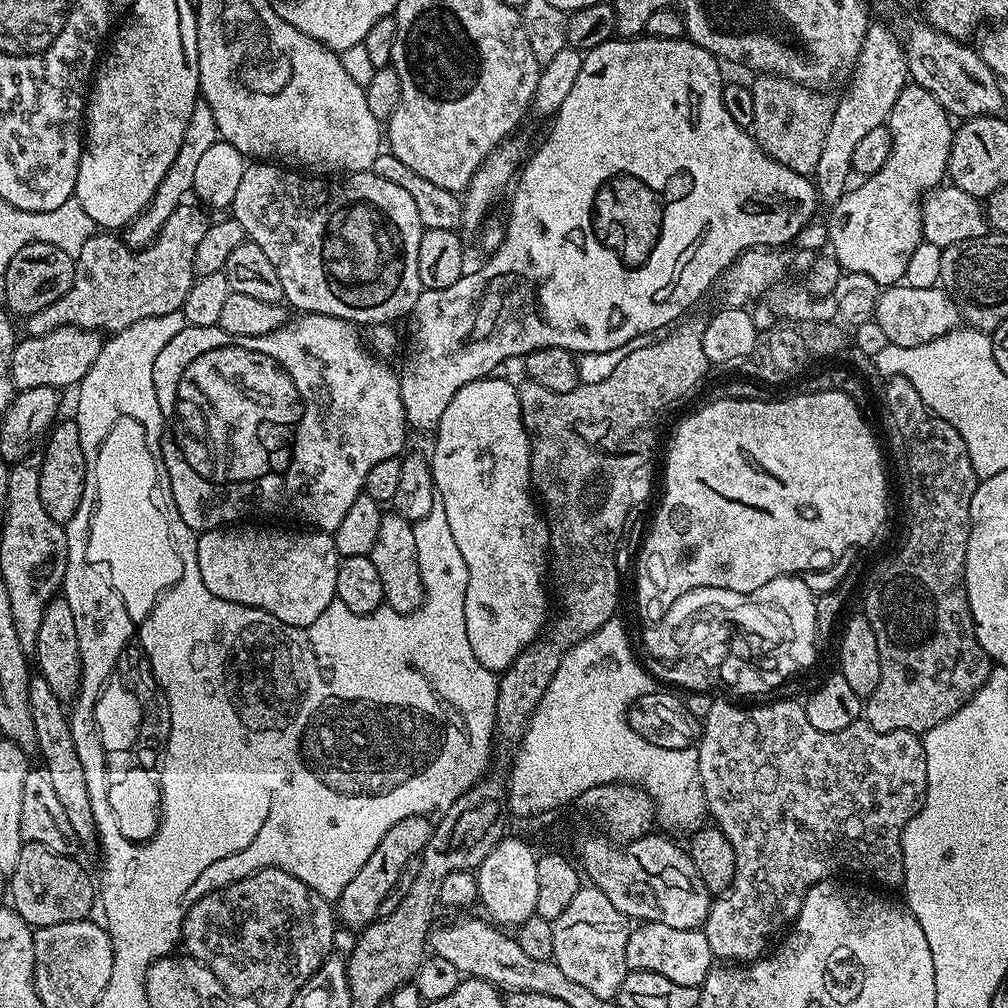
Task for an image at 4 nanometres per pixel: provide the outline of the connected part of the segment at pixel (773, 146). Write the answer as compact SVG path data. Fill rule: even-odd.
M760 74L755 79L750 84L754 94L754 122L750 131L756 137L756 145L774 162L794 170L802 178L811 177L821 157L826 130L833 121L837 97L824 96L828 94L784 76Z

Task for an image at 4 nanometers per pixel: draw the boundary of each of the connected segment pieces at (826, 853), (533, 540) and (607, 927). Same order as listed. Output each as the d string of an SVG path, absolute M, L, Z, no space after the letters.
M716 700L708 708L708 713L702 716L702 731L700 743L696 748L696 770L698 779L702 782L706 812L714 819L715 827L730 838L730 846L734 846L734 882L713 899L708 916L704 919L702 930L706 934L706 942L710 942L713 957L720 962L751 962L765 955L769 947L768 939L775 932L783 933L795 921L800 913L802 902L806 894L816 884L823 880L832 880L839 872L853 872L856 876L865 876L876 884L885 884L892 888L903 885L903 846L901 836L904 828L916 813L920 811L927 790L926 754L923 739L915 732L894 730L893 732L879 732L866 722L857 722L846 726L846 730L827 732L814 730L806 718L803 703L795 704L792 700L776 700L773 704L760 704L757 708L739 708L728 700Z
M489 376L462 386L462 390L458 390L454 394L454 398L450 398L450 406L446 406L442 418L436 423L434 429L436 445L433 446L432 452L430 451L432 477L434 478L438 503L444 507L446 522L450 522L450 534L454 534L454 542L462 554L462 562L466 562L468 581L466 582L466 626L464 627L464 635L466 638L470 638L470 650L474 650L474 658L478 658L478 662L482 662L482 666L486 666L497 674L507 672L509 666L514 663L524 650L530 647L536 640L541 639L543 632L540 631L543 628L545 631L546 625L550 620L550 615L548 616L548 592L550 596L550 588L549 585L548 588L544 585L544 576L546 580L546 573L550 568L548 521L542 515L541 509L534 503L532 493L534 485L532 483L532 471L530 470L530 442L528 441L528 432L522 422L520 394L517 385L515 383L512 385L512 383L511 379L499 380Z
M581 886L570 906L566 906L566 911L552 921L552 929L554 954L551 961L558 966L558 970L562 970L566 978L598 994L598 998L615 1000L630 970L626 962L626 942L632 933L628 917L610 903L610 898L606 898L602 890Z

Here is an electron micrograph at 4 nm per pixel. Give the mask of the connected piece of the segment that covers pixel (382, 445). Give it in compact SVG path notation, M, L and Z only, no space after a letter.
M300 314L297 320L289 319L278 330L261 336L235 336L226 334L218 326L215 328L194 328L186 326L166 346L154 362L154 390L158 394L158 406L164 419L164 438L160 449L164 455L164 465L170 478L170 490L174 494L174 506L182 514L182 522L199 534L211 528L223 528L233 522L240 522L244 512L261 512L262 515L281 516L284 520L293 520L293 525L307 526L309 529L334 533L346 510L354 503L364 490L366 474L377 462L397 459L405 451L404 443L408 440L410 425L408 415L402 404L400 378L395 371L387 368L383 359L377 358L360 341L357 325L339 320L326 314Z

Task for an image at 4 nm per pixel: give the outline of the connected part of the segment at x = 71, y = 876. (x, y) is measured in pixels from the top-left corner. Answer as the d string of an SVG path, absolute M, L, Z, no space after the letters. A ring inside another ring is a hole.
M38 842L24 843L22 855L18 857L18 866L14 866L10 883L12 883L11 907L33 929L42 926L58 926L58 922L86 920L93 915L92 903L98 900L98 888L88 877L88 872L79 864L79 859L54 854Z

